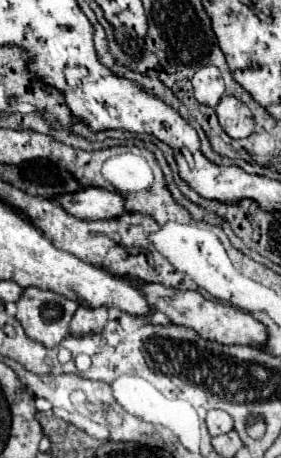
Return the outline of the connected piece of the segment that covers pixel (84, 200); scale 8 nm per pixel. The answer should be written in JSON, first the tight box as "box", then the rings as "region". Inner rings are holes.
{"box":[58,188,124,220],"region":[[[86,188],[76,194],[58,196],[60,206],[84,220],[108,220],[124,214],[124,196],[104,188]]]}

